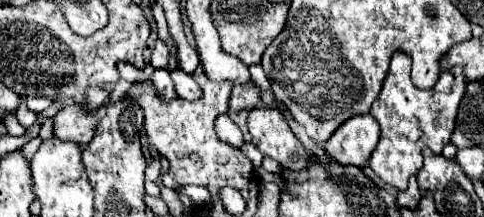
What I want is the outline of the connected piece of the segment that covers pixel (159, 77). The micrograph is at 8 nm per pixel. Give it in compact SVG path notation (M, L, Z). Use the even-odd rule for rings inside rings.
M157 68L151 76L155 88L157 88L157 94L167 98L167 100L173 100L177 98L177 92L175 92L175 86L173 86L173 80L171 80L171 72L167 68Z

